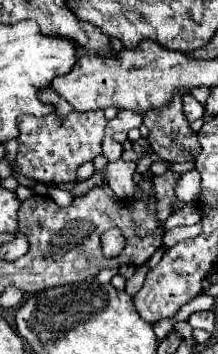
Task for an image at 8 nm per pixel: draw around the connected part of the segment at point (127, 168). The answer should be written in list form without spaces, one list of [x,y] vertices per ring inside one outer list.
[[[115,161],[107,165],[107,185],[113,189],[113,193],[117,197],[139,197],[143,195],[143,191],[139,189],[139,185],[133,181],[133,173],[136,170],[136,161]]]

